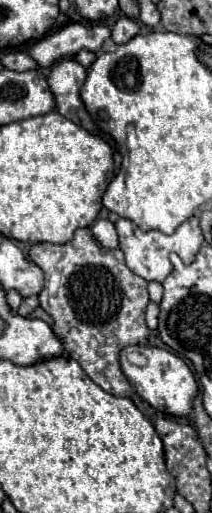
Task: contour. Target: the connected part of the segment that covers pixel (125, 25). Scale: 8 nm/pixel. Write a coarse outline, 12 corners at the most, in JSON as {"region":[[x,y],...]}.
{"region":[[119,18],[111,30],[115,44],[125,44],[139,34],[139,24]]}

